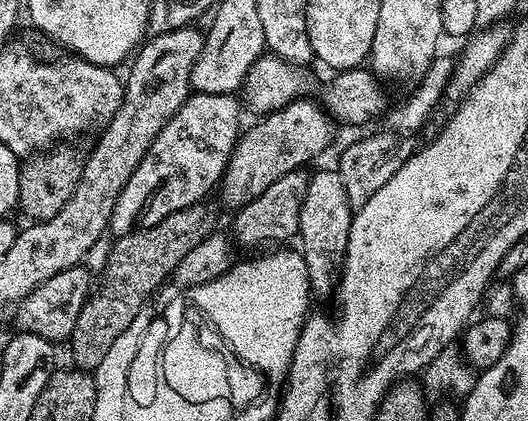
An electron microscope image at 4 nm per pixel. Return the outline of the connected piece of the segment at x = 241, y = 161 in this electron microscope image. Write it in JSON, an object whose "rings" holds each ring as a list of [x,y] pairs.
{"rings":[[[297,99],[280,109],[261,116],[257,125],[243,130],[240,140],[236,142],[234,151],[228,160],[228,170],[224,172],[218,186],[218,194],[229,205],[232,211],[241,209],[250,203],[270,183],[282,179],[295,169],[303,169],[332,141],[332,125],[334,121],[326,112],[319,100]]]}

